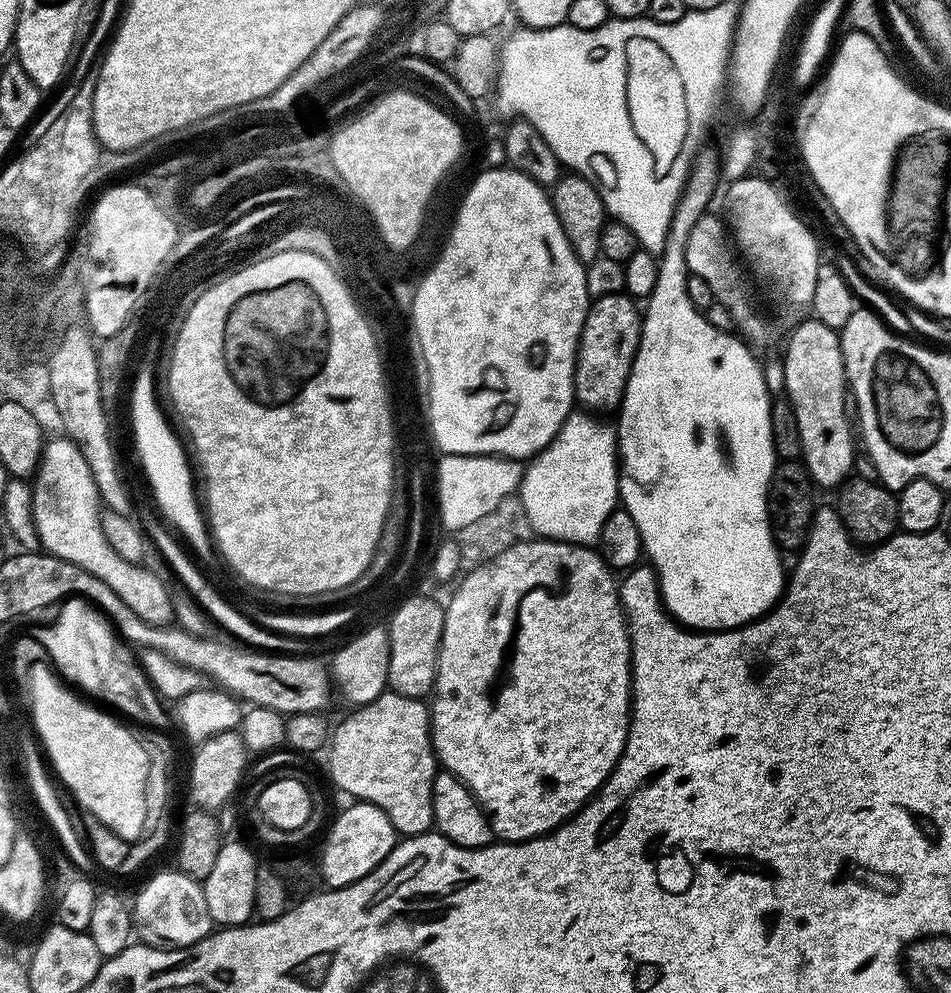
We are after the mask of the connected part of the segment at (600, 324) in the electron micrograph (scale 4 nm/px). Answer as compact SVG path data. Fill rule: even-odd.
M624 292L597 296L589 303L576 347L574 400L577 405L604 414L607 408L616 410L623 404L624 391L640 345L642 312L636 307L637 301Z

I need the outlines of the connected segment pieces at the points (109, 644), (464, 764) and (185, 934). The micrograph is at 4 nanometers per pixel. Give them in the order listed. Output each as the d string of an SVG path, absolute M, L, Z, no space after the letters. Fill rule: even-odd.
M83 598L63 601L58 611L60 613L57 614L56 621L49 628L35 633L36 640L42 642L47 659L54 665L55 671L65 681L75 685L81 693L89 692L84 694L97 696L92 697L97 701L105 700L106 703L113 704L117 713L125 712L129 721L141 720L144 724L152 724L155 720L162 719L164 704L147 679L136 681L132 677L138 672L137 661L128 653L129 645L117 635L108 617L95 604Z
M543 538L518 540L497 557L477 563L472 569L473 572L463 573L464 581L462 576L455 585L457 588L452 601L447 601L444 609L444 629L436 659L436 683L430 700L432 748L436 751L437 761L476 795L488 816L493 837L504 842L532 840L535 836L548 835L571 820L599 793L624 752L632 711L632 651L628 622L624 619L624 607L620 605L617 577L612 577L615 576L613 569L605 564L595 547L587 544L567 544Z
M171 870L152 876L134 900L134 932L143 943L167 949L186 949L206 938L214 928L201 881L192 880L185 872Z

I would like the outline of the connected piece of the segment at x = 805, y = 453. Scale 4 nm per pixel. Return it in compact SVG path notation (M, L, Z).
M815 318L807 319L793 330L788 349L782 357L784 392L798 418L798 431L802 434L802 463L808 469L813 485L835 489L849 479L854 468L854 428L848 425L850 409L844 401L844 355L837 329L822 326L822 322Z

